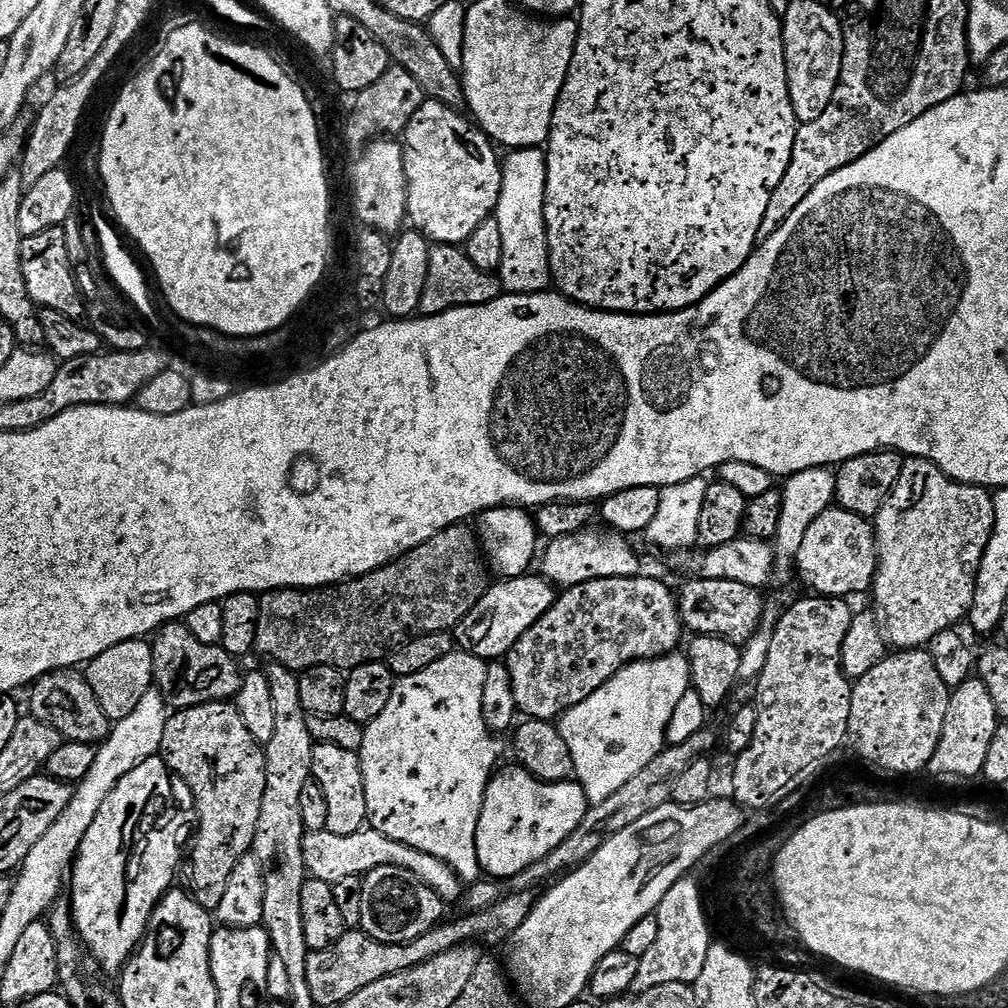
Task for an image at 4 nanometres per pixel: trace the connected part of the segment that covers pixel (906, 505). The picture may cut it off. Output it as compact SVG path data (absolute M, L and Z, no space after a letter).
M919 458L904 460L898 482L874 518L878 545L874 593L886 621L887 639L897 649L923 649L936 635L955 629L959 620L967 617L974 602L982 554L990 542L996 521L992 497L993 493L987 488L951 480L934 462Z

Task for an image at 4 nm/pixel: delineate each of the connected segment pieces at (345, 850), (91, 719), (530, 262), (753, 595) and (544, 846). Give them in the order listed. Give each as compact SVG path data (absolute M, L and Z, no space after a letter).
M365 826L354 834L334 834L327 830L323 832L308 832L304 838L304 857L308 866L309 877L321 880L327 884L342 882L342 878L351 876L367 876L382 866L394 866L402 870L410 870L417 876L445 905L459 901L466 891L465 881L442 858L434 858L434 854L426 854L422 850L414 850L414 846L406 846L402 842L394 842L394 838L386 838L378 830Z
M63 668L46 674L31 685L31 692L31 715L54 726L54 730L58 730L64 735L65 741L73 740L99 745L112 733L113 721L108 719L106 710L102 710L98 698L94 698L94 694L90 690L90 682L83 671L75 668Z
M539 147L509 151L503 157L502 171L502 190L494 213L502 233L502 262L498 273L500 283L505 293L517 296L547 292L553 283L544 213L548 177L545 149Z
M689 579L684 589L679 589L680 619L689 633L698 636L721 636L731 644L743 646L752 635L761 631L764 620L764 600L761 589L742 586L742 582L729 580Z
M523 766L515 767L501 767L493 775L478 818L476 849L480 871L492 878L514 877L526 866L546 858L550 850L562 846L578 830L590 807L584 787L575 779L551 784L533 776Z

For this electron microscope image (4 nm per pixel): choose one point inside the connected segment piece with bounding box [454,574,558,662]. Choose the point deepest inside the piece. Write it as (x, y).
(508, 609)

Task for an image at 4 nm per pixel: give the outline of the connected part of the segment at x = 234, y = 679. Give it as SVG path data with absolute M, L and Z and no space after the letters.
M173 622L164 625L151 641L154 654L154 680L160 693L173 709L193 708L215 700L231 701L239 693L242 671L237 657L232 656L223 646L198 642L190 634L187 623Z

